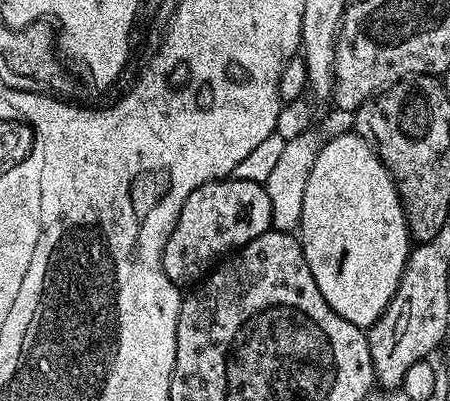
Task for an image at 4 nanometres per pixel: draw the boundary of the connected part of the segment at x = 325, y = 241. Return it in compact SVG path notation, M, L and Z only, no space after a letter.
M351 131L341 134L339 137L329 138L315 155L315 165L308 175L307 186L304 190L300 240L304 251L304 259L308 259L308 267L312 271L312 279L316 279L316 287L320 287L320 295L324 295L324 299L332 307L332 311L336 311L336 315L348 319L348 323L357 325L359 329L363 331L369 330L370 326L376 323L376 319L380 319L380 315L388 307L392 295L396 295L396 287L400 283L406 260L412 248L412 238L410 228L406 225L406 216L402 210L402 201L398 198L398 189L394 186L394 180L391 179L389 171L384 167L384 163L375 155L374 149L357 133Z

